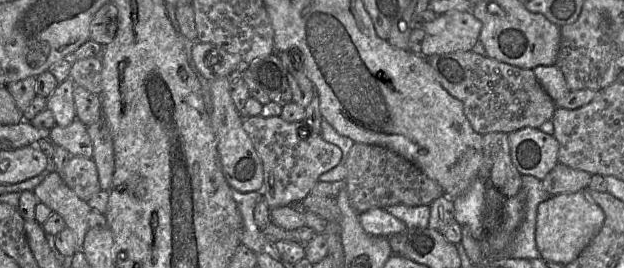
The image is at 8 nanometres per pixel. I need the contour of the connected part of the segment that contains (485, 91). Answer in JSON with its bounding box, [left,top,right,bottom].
[427,51,556,135]

